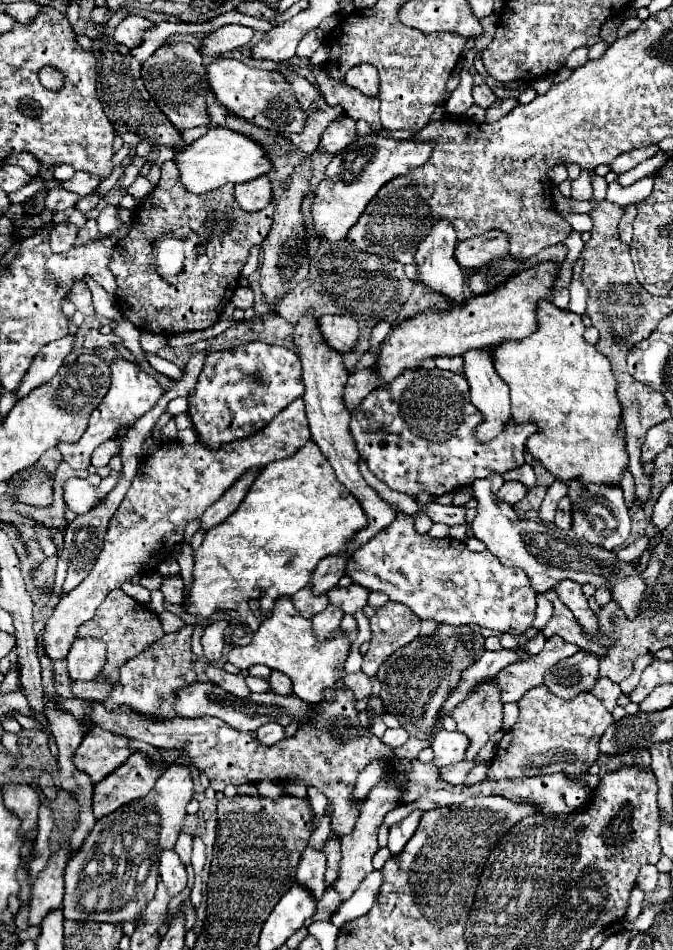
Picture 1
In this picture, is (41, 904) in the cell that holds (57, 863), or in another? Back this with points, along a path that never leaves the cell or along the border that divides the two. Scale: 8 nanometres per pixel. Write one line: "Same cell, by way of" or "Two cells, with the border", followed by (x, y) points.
Same cell, by way of (47, 884)

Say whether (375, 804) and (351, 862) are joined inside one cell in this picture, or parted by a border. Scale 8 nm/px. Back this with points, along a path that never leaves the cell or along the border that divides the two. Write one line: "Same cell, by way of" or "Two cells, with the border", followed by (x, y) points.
Same cell, by way of (363, 833)

